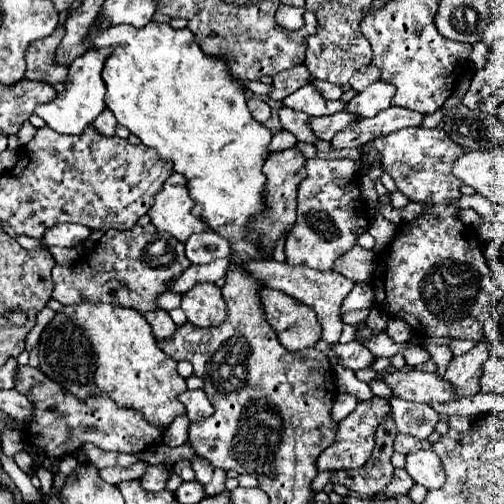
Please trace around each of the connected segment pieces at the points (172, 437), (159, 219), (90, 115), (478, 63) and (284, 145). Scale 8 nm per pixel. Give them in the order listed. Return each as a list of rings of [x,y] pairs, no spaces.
[[[187,415],[183,417],[177,417],[173,423],[171,423],[171,429],[165,429],[163,433],[163,443],[169,445],[169,447],[179,447],[187,441],[187,429],[189,429],[191,421]]]
[[[173,173],[163,189],[155,195],[155,203],[149,209],[151,223],[155,229],[171,233],[177,241],[185,243],[193,233],[205,233],[207,223],[191,215],[193,201],[187,193],[187,181],[183,175]]]
[[[109,49],[87,51],[85,55],[81,55],[69,65],[69,73],[65,79],[65,91],[57,93],[53,101],[43,103],[35,109],[35,115],[39,115],[47,127],[55,129],[57,133],[65,133],[65,135],[83,135],[85,127],[89,127],[97,119],[97,115],[106,107],[103,101],[106,88],[101,79],[101,69],[107,59],[107,53]]]
[[[483,41],[475,43],[475,45],[473,45],[473,53],[471,53],[471,65],[473,65],[475,69],[483,69],[483,67],[485,67],[488,54],[489,49]]]
[[[277,131],[277,133],[273,133],[273,139],[271,139],[271,143],[267,145],[267,153],[265,153],[265,155],[277,153],[277,151],[285,151],[285,149],[293,147],[295,143],[297,143],[297,141],[295,141],[295,135],[293,135],[293,133]]]

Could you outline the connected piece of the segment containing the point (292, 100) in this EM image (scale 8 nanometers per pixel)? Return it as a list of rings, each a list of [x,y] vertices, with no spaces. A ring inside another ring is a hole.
[[[307,85],[297,89],[295,93],[291,93],[289,97],[283,99],[283,105],[295,109],[295,111],[303,111],[311,117],[319,117],[319,115],[331,115],[337,113],[346,106],[346,102],[341,100],[327,100],[319,95],[319,91],[315,91],[315,87]]]

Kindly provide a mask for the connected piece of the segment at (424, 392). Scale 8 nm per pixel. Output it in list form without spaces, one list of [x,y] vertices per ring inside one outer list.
[[[417,369],[411,371],[395,371],[395,373],[383,373],[377,379],[387,383],[391,393],[395,397],[407,399],[407,401],[417,401],[417,403],[429,403],[433,401],[455,401],[457,395],[451,389],[447,381],[437,377],[435,373],[423,373]]]

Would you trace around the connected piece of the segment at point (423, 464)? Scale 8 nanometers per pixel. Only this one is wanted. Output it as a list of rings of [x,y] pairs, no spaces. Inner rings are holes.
[[[419,449],[407,455],[407,473],[415,483],[427,489],[439,489],[445,483],[445,469],[431,449]]]

